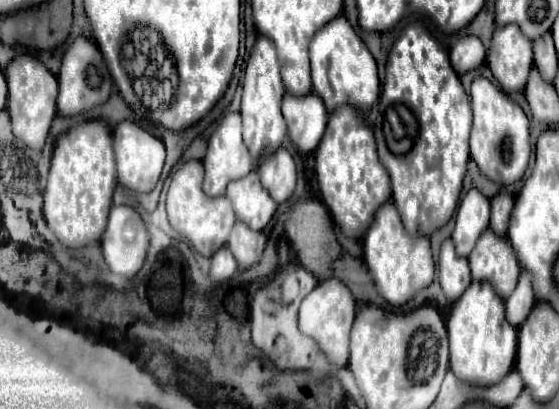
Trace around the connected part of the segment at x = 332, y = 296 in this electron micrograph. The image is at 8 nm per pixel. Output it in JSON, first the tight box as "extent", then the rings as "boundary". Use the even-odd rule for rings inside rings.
{"extent":[299,277,355,367],"boundary":[[[331,277],[321,281],[303,299],[299,307],[299,329],[319,343],[319,347],[323,349],[323,353],[329,357],[331,363],[343,367],[347,365],[349,359],[349,331],[353,325],[353,317],[355,317],[355,299],[349,287],[343,281]]]}

